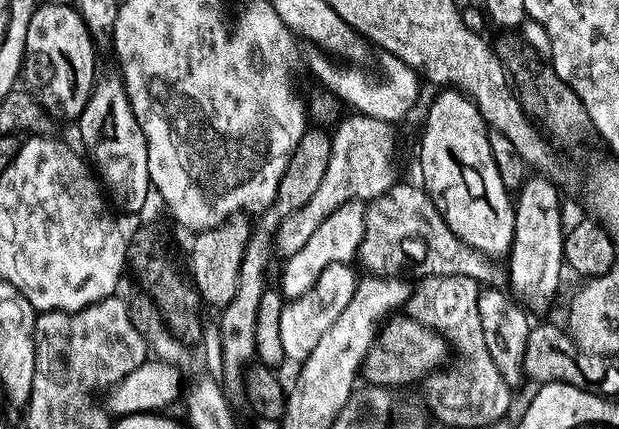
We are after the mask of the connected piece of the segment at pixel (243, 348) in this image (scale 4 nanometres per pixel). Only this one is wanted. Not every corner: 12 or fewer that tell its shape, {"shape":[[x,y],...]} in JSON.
{"shape":[[305,129],[276,198],[244,246],[238,292],[219,311],[222,385],[244,393],[276,229],[310,200],[332,135]]}

